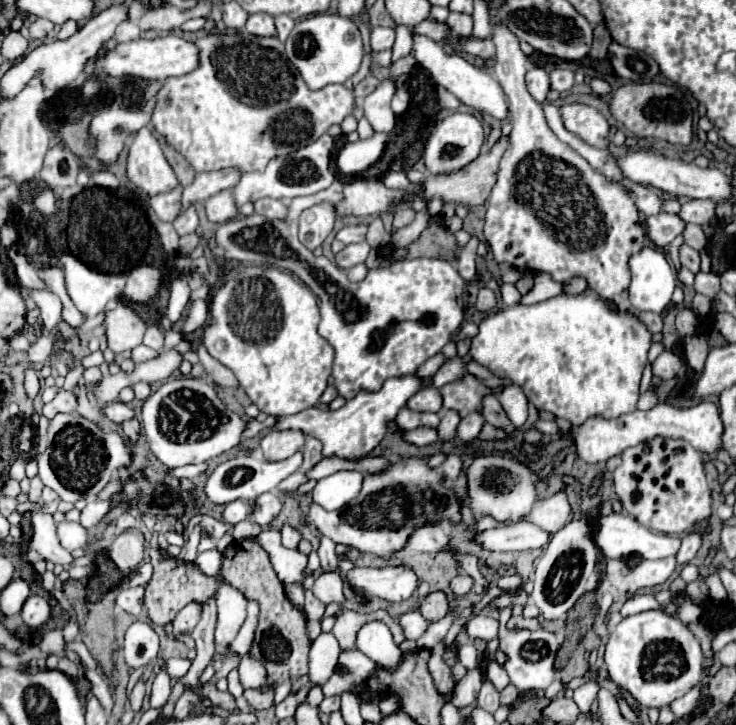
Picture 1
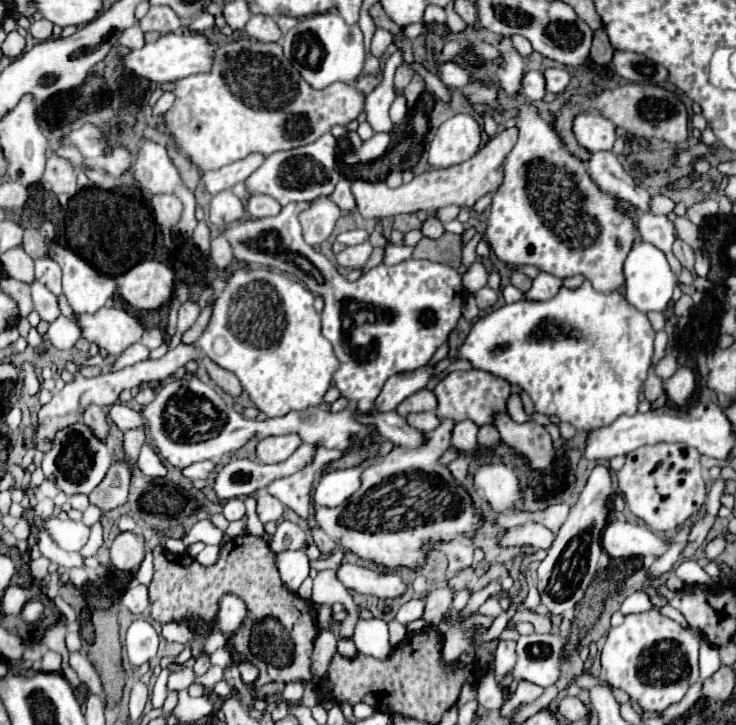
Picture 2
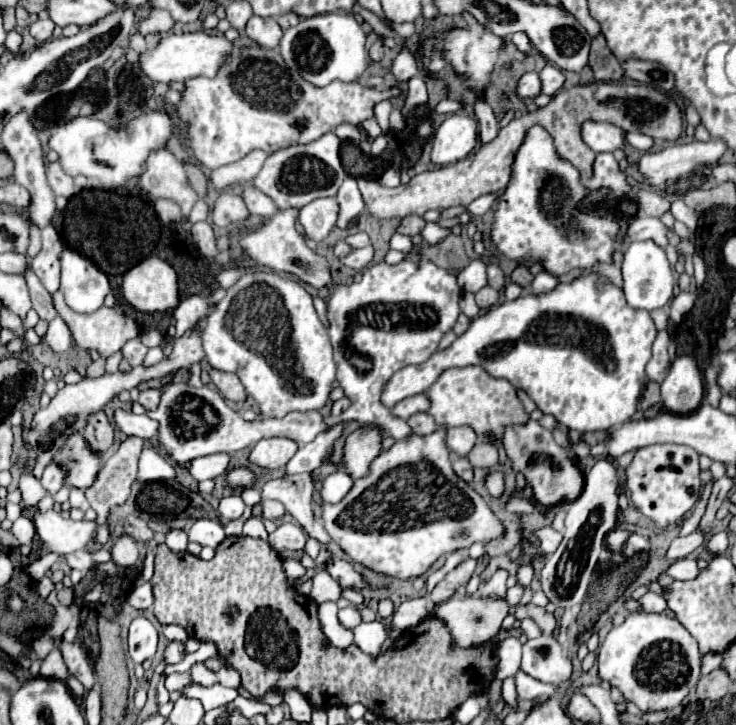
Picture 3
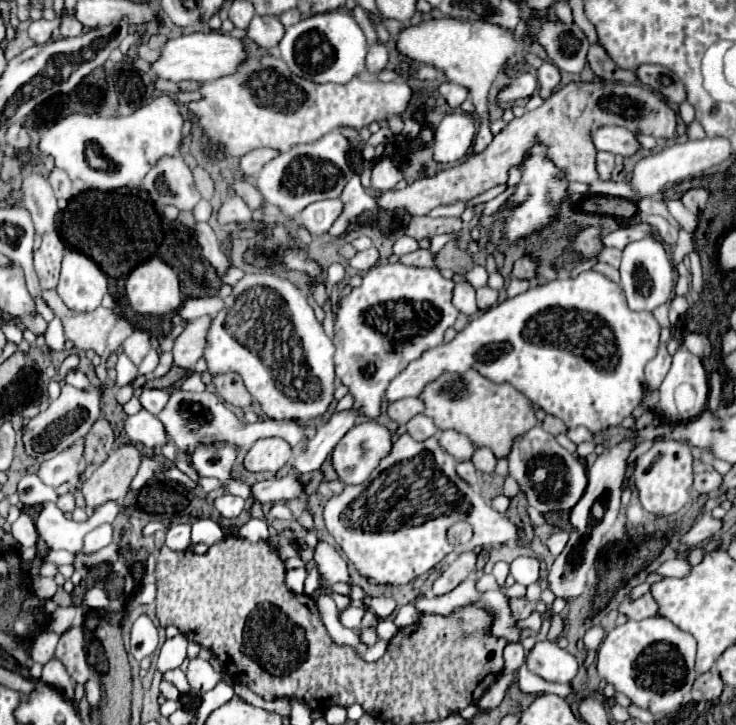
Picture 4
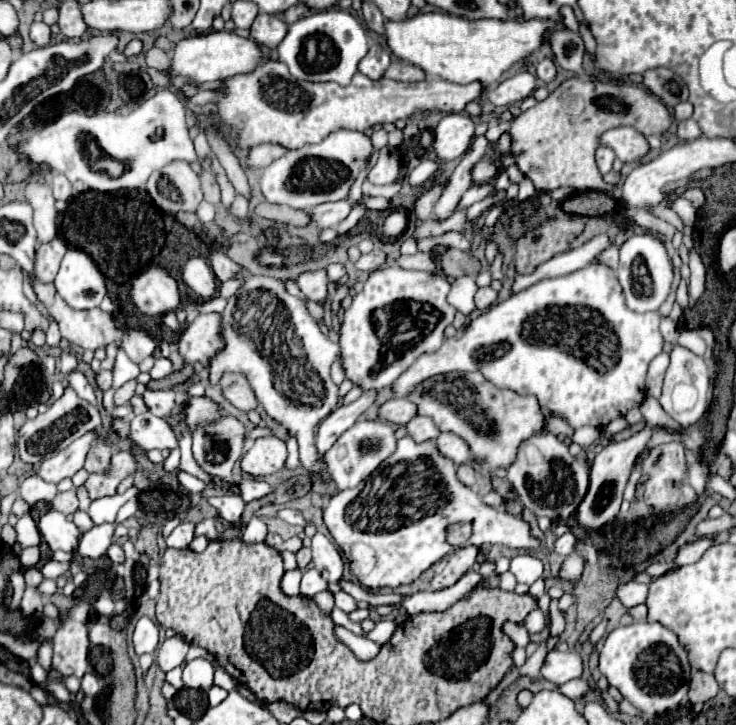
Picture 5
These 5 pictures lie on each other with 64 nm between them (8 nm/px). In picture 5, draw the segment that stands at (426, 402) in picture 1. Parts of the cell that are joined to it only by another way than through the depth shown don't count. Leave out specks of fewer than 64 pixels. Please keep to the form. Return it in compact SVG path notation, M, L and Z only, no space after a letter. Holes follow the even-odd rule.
M392 398L380 406L380 418L394 424L408 424L418 414L418 408L408 398Z

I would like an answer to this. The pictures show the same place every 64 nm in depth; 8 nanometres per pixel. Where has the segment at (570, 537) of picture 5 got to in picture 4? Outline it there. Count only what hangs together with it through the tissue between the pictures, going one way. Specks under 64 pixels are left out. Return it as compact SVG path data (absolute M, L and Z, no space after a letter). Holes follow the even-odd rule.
M554 532L554 534L550 534L548 536L548 540L544 542L546 544L546 548L550 550L550 554L552 556L558 556L560 552L562 552L562 548L566 546L566 542L568 542L568 532Z

